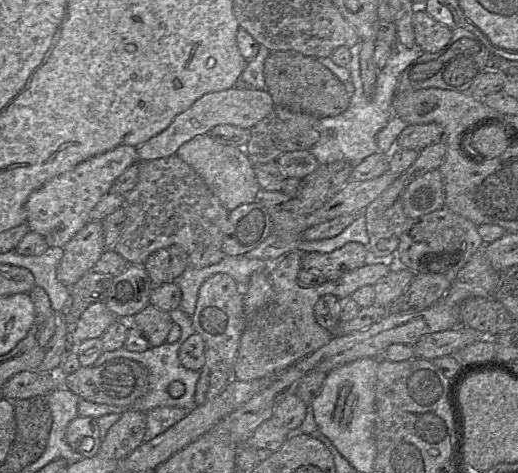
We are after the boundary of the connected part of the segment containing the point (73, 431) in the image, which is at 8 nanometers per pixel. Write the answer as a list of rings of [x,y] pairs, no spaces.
[[[85,416],[75,417],[67,426],[66,441],[82,457],[96,456],[102,441],[97,419]]]

